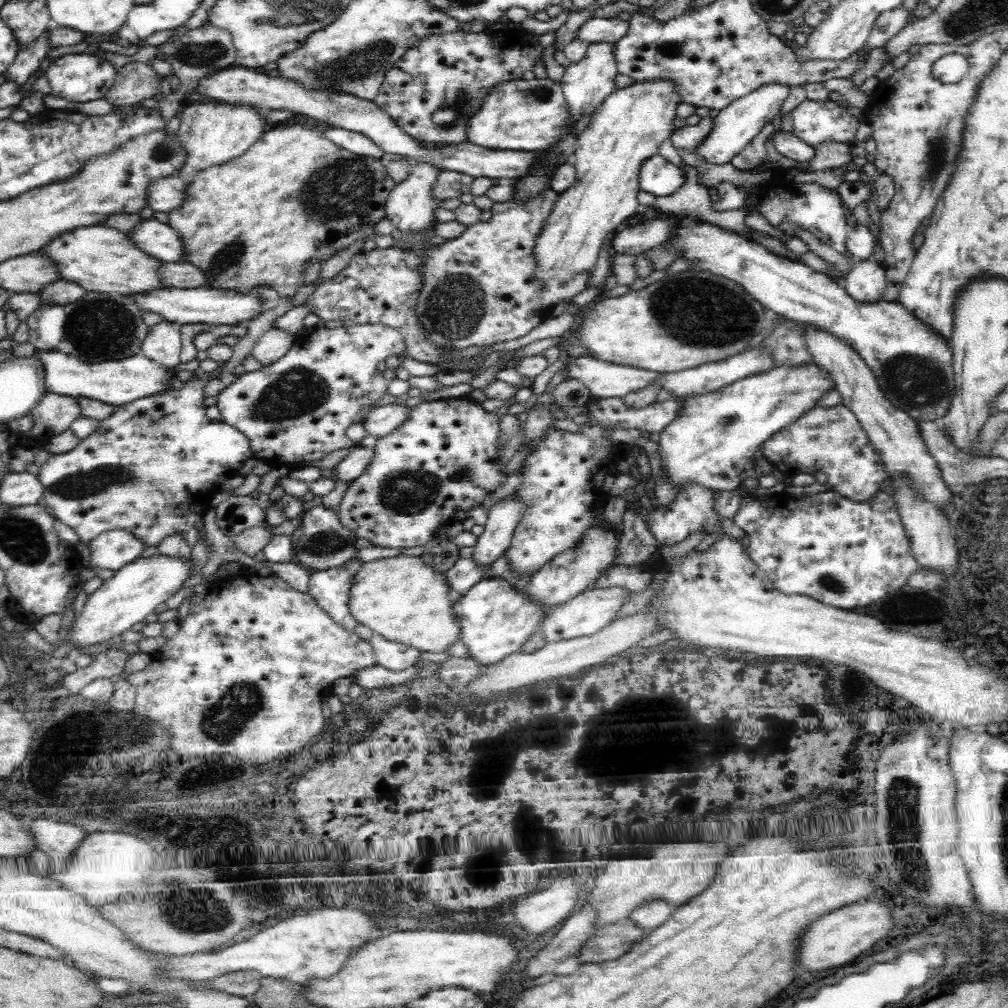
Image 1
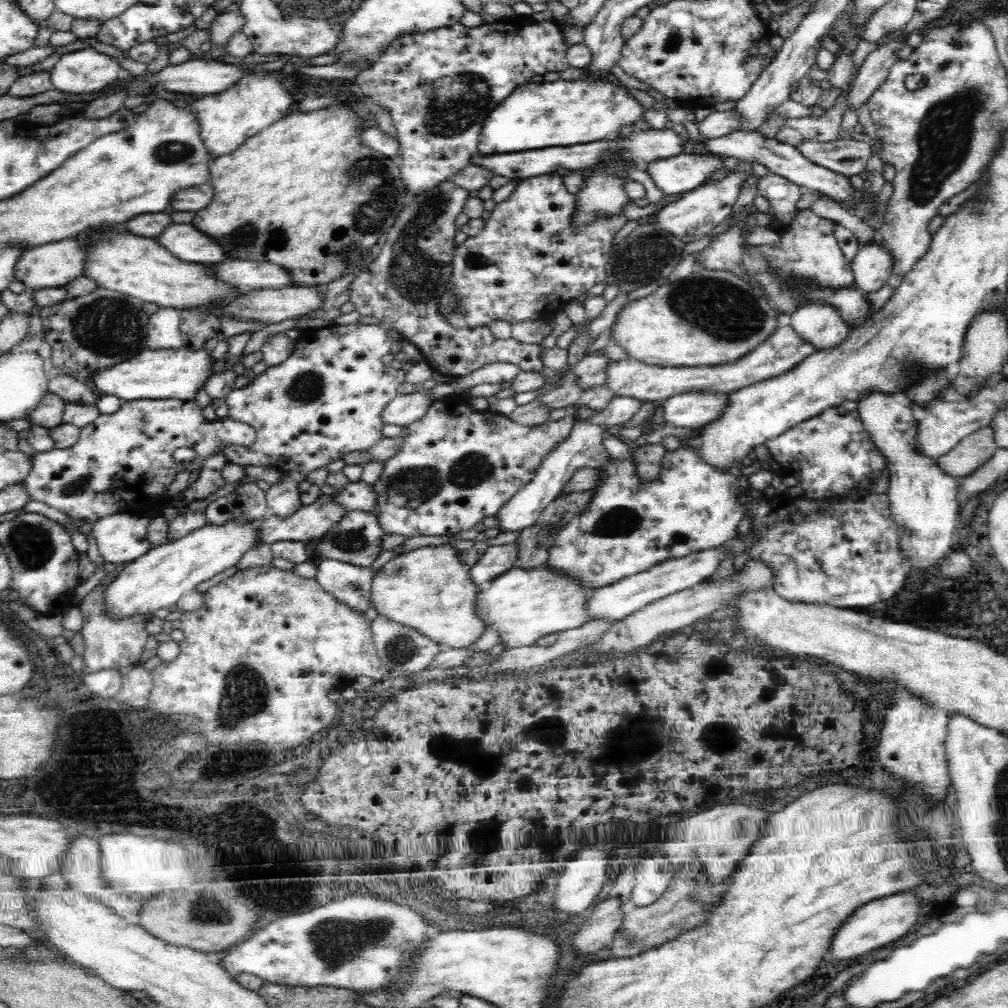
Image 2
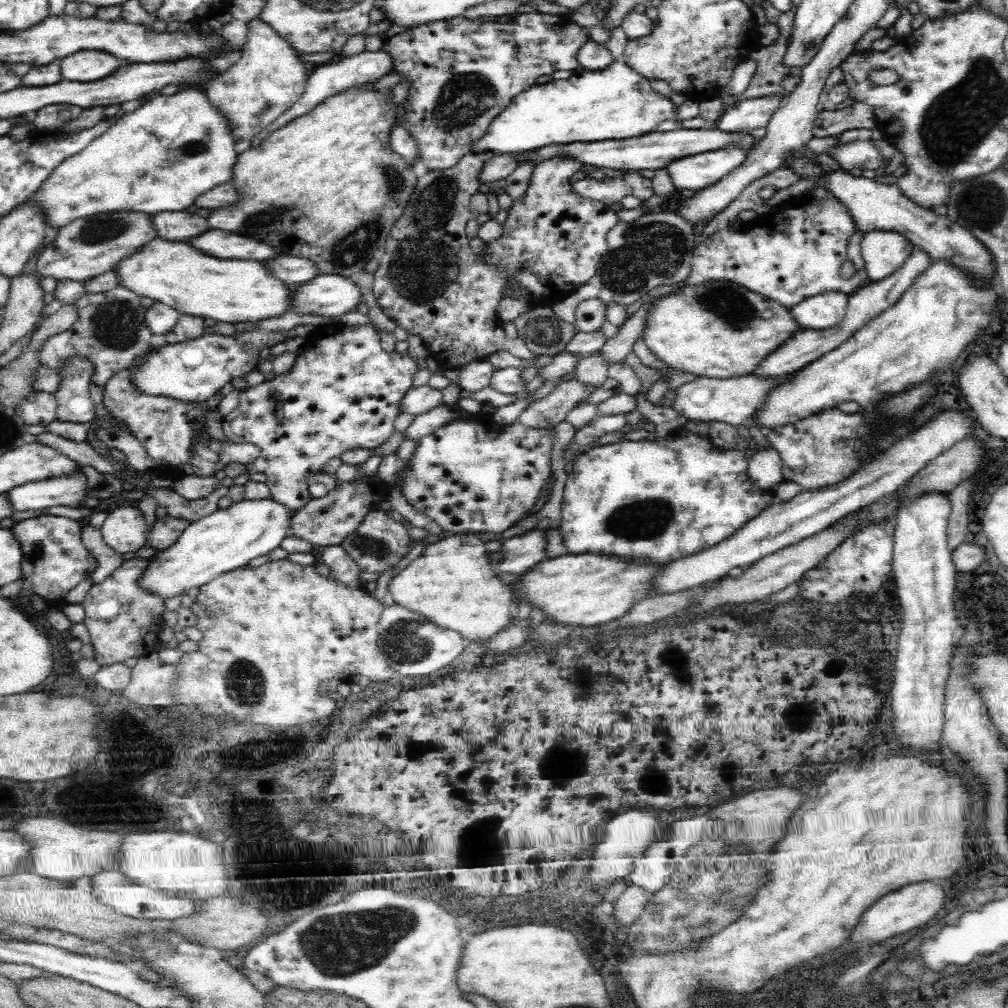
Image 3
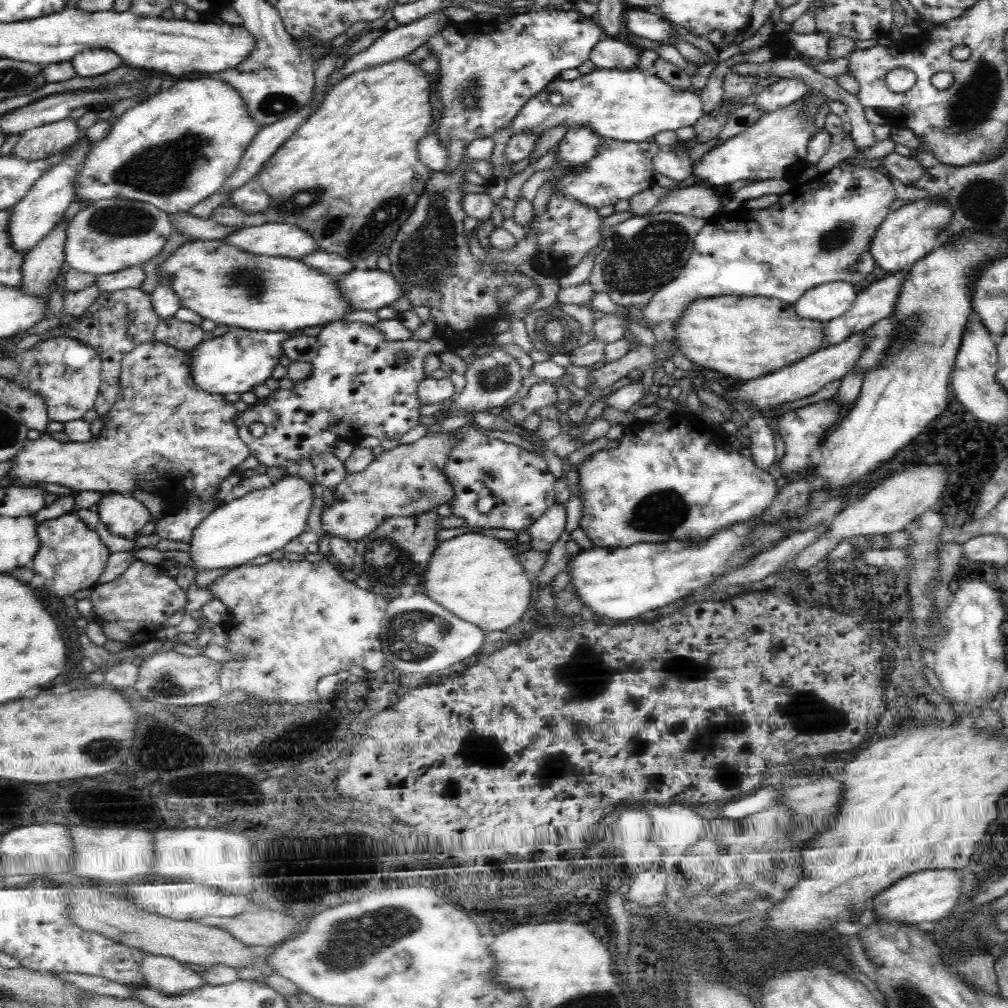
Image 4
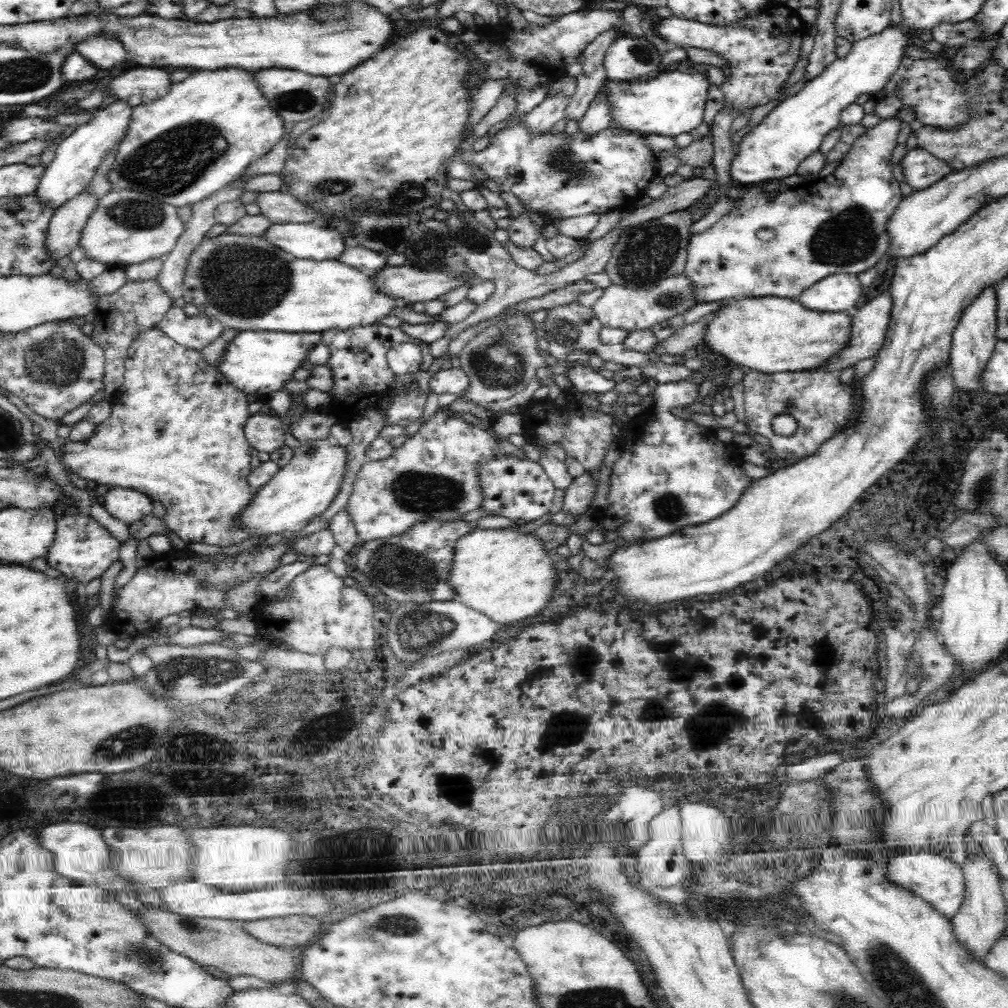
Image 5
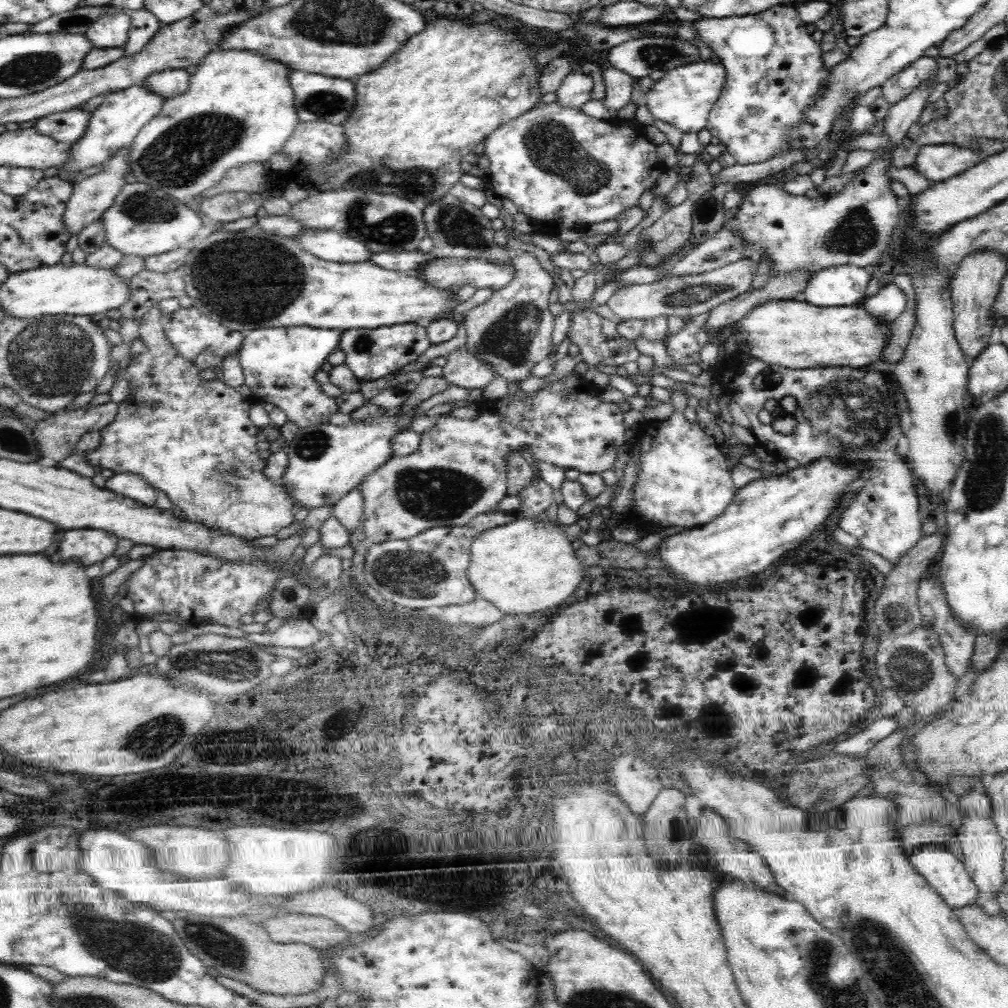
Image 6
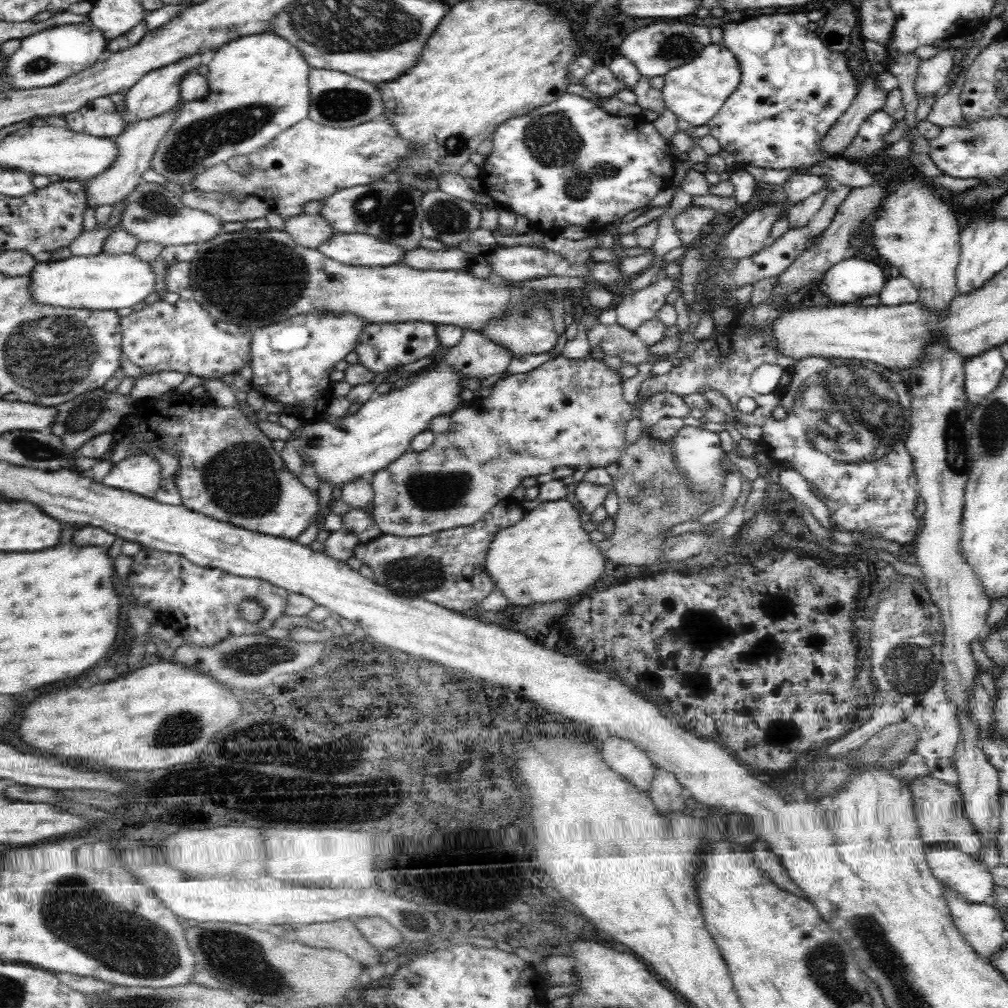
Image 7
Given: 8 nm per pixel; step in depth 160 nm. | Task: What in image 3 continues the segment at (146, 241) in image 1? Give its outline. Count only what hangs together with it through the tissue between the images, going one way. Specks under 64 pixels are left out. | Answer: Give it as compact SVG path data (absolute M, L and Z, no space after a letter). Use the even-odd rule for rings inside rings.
M210 228L206 232L187 238L184 243L191 245L192 248L200 249L200 252L208 256L221 257L224 260L264 261L278 255L275 249L265 241Z

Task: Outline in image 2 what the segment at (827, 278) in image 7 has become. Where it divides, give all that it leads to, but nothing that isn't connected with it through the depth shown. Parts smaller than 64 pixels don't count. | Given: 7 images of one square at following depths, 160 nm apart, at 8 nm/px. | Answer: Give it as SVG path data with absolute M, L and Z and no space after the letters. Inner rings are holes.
M809 302L791 314L793 330L817 351L836 347L849 336L850 327L832 305Z

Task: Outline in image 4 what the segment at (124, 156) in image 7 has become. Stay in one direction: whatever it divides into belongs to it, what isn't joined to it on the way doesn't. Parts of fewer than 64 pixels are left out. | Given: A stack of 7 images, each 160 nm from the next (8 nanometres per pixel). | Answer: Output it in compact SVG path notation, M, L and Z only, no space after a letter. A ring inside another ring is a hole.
M67 223L57 225L23 257L19 289L33 297L45 297L49 286L59 276L64 262L64 240Z

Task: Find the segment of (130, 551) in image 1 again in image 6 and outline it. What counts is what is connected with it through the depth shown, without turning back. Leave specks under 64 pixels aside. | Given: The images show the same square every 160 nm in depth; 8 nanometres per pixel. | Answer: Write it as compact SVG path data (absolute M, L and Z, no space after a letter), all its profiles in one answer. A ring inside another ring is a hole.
M116 473L105 482L105 488L143 505L153 506L156 502L156 489L139 474Z

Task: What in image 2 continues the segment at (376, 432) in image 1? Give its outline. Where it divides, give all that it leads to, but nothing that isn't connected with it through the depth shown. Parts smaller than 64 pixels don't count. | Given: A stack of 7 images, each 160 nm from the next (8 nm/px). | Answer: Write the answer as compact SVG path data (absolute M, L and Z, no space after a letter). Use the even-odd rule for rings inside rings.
M425 394L396 395L383 409L383 425L394 424L401 428L406 427L426 415L432 404L433 402Z

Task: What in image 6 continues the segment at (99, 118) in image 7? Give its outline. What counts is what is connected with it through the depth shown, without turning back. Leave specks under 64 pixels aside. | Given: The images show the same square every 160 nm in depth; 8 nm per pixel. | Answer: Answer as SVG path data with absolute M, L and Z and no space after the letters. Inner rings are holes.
M72 109L64 112L54 112L51 115L43 116L42 119L34 120L31 127L42 133L44 136L55 138L57 141L73 142L78 140L86 126L90 113Z

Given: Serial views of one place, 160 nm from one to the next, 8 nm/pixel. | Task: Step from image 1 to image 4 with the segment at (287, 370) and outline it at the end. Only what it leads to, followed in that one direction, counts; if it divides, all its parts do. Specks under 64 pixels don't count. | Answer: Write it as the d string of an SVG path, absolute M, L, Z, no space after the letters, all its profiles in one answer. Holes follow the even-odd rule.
M351 321L326 323L321 326L317 339L318 350L310 361L310 376L293 382L292 388L270 390L266 397L256 398L254 404L235 415L236 433L247 444L251 456L267 468L283 469L282 476L296 472L303 460L311 461L314 455L332 453L340 440L355 444L366 436L374 436L379 441L397 440L414 428L420 418L421 405L416 388L425 379L423 366L426 356L432 352L432 344L412 340L384 341L372 325ZM256 422L265 426L260 437L254 437L249 430Z

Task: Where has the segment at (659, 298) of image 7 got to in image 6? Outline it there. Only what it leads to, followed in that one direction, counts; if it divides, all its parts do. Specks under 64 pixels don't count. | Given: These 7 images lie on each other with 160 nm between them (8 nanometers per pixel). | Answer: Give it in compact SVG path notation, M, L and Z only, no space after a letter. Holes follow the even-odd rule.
M720 229L712 238L700 242L687 256L676 262L669 274L700 274L742 258L742 241L730 231Z

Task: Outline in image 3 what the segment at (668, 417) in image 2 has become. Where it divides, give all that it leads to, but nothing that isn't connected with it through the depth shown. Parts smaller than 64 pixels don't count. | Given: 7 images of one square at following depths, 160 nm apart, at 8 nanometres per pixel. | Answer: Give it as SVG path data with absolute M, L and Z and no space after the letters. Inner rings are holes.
M746 375L734 378L710 378L697 377L692 382L682 384L674 392L674 399L671 401L671 408L678 415L684 417L686 422L726 422L736 427L744 423L746 418L752 416L752 412L756 411L764 402L766 394L770 388L774 388L774 384L778 381L786 380L788 375L783 378L762 379L762 377L754 377L754 375Z

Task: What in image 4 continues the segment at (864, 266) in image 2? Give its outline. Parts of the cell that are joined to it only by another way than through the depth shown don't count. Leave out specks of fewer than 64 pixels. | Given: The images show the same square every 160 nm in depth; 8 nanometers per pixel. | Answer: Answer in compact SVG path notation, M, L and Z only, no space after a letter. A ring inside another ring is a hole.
M939 198L931 201L905 202L886 215L872 236L868 252L886 274L906 271L908 264L924 258L937 246L943 229L952 222L952 209Z

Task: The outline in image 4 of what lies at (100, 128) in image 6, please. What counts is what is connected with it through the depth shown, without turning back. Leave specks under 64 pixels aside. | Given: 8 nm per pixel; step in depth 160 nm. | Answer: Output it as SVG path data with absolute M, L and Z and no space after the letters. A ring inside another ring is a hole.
M85 134L76 140L62 160L48 169L26 193L26 196L11 208L11 218L8 224L11 247L26 256L34 245L37 245L56 225L61 222L62 215L70 202L75 200L74 178L79 167L91 150L91 142Z

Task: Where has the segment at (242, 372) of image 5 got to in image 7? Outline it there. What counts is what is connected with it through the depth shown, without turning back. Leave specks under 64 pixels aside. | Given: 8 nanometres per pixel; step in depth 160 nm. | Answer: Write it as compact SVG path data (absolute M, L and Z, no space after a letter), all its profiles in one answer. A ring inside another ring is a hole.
M306 313L278 324L255 328L251 332L251 351L248 354L248 365L253 372L248 382L249 389L268 400L280 402L286 415L295 416L303 423L321 420L334 397L328 377L335 370L334 364L355 350L364 326L363 317L352 313Z

